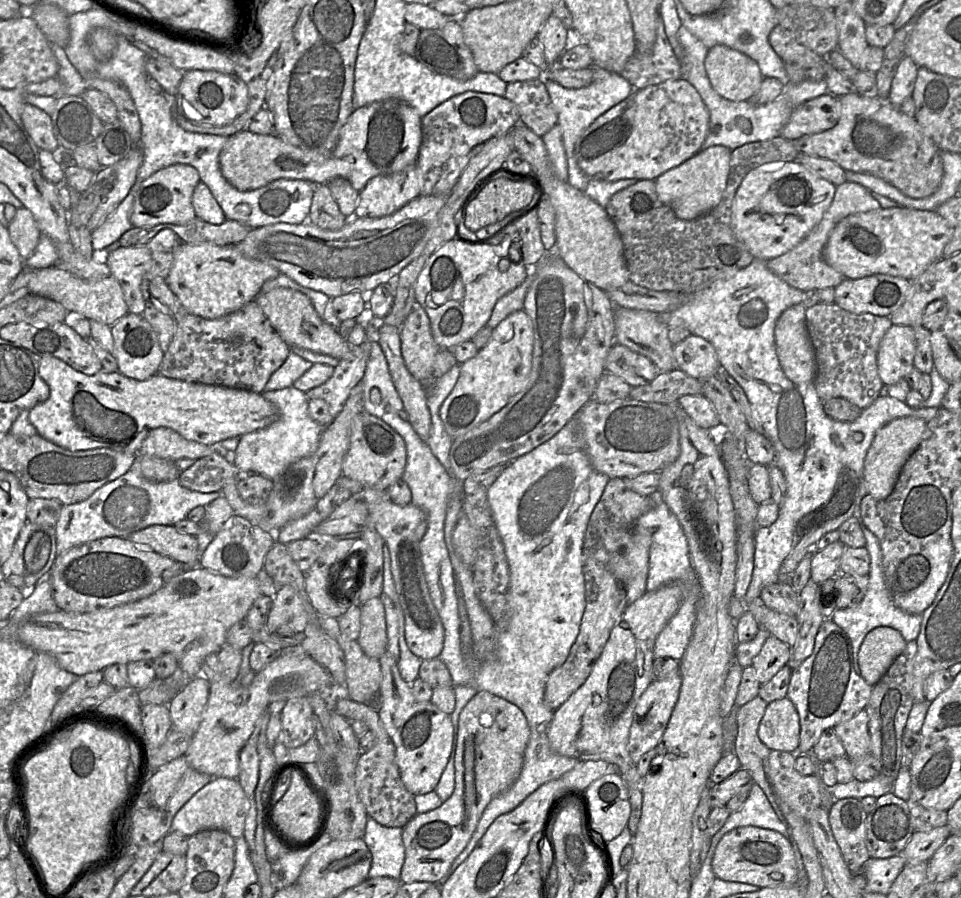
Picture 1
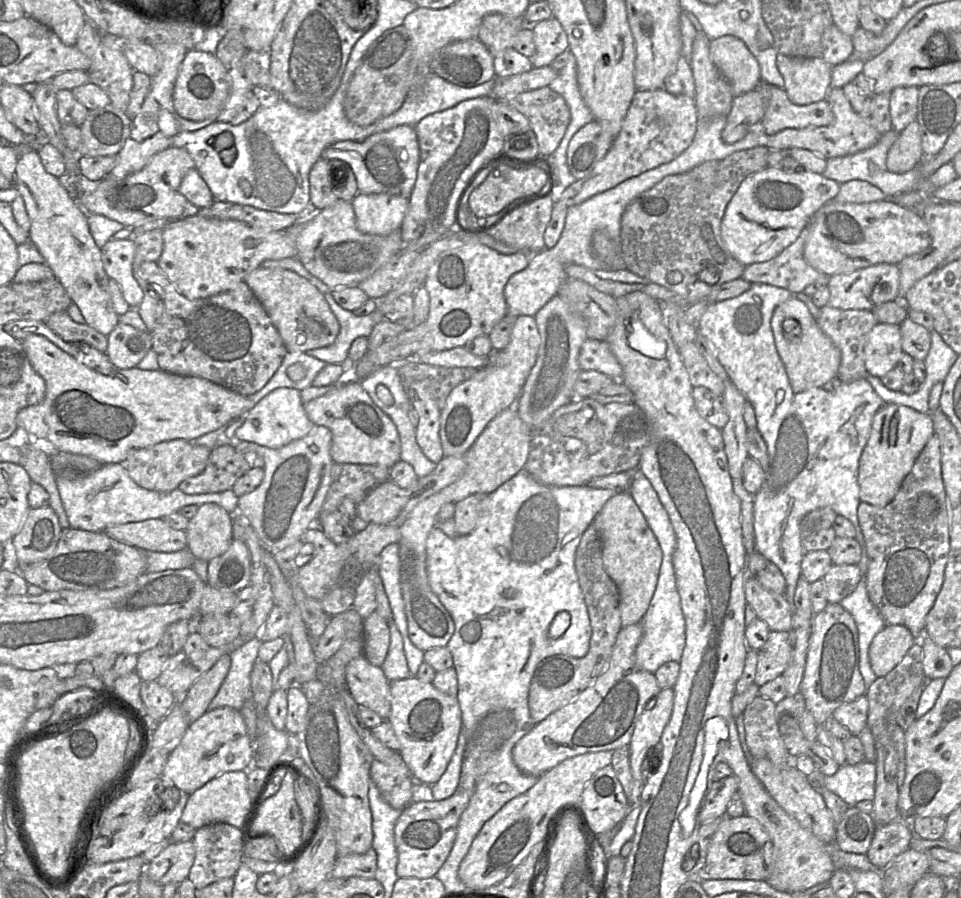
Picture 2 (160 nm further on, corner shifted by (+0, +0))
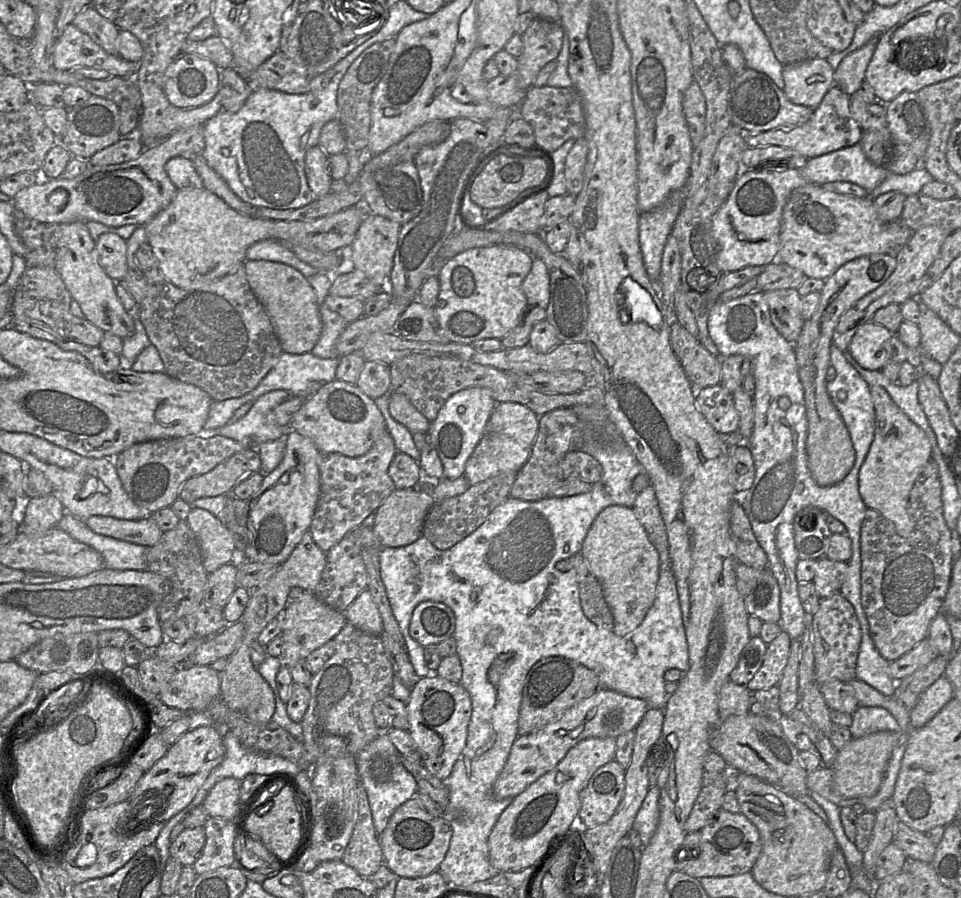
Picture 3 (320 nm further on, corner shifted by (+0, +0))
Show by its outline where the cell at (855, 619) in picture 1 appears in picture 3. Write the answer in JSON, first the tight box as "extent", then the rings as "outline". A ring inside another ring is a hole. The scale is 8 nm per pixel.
{"extent":[856,603,896,696],"outline":[[[858,603],[861,614],[861,643],[856,663],[856,678],[878,690],[884,696],[893,696],[896,683],[890,674],[890,663],[881,656],[874,645],[870,634],[869,622],[862,607]]]}

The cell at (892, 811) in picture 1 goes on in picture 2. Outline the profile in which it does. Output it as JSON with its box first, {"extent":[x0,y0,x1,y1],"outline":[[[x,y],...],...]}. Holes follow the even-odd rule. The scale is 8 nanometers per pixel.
{"extent":[866,816,914,870],"outline":[[[902,816],[886,825],[876,826],[866,853],[875,870],[885,869],[896,856],[907,850],[914,836],[911,822]]]}

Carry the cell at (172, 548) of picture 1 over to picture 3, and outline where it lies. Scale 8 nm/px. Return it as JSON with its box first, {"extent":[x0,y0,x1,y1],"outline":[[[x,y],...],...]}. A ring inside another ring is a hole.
{"extent":[84,515,163,547],"outline":[[[95,515],[84,522],[97,534],[145,547],[154,546],[163,535],[152,516],[139,520],[125,520]]]}

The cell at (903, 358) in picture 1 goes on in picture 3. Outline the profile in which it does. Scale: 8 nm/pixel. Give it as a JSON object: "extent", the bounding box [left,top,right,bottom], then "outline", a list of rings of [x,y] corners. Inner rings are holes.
{"extent":[847,321,891,370],"outline":[[[869,321],[852,338],[847,352],[867,370],[881,370],[891,360],[891,333],[883,325]]]}

